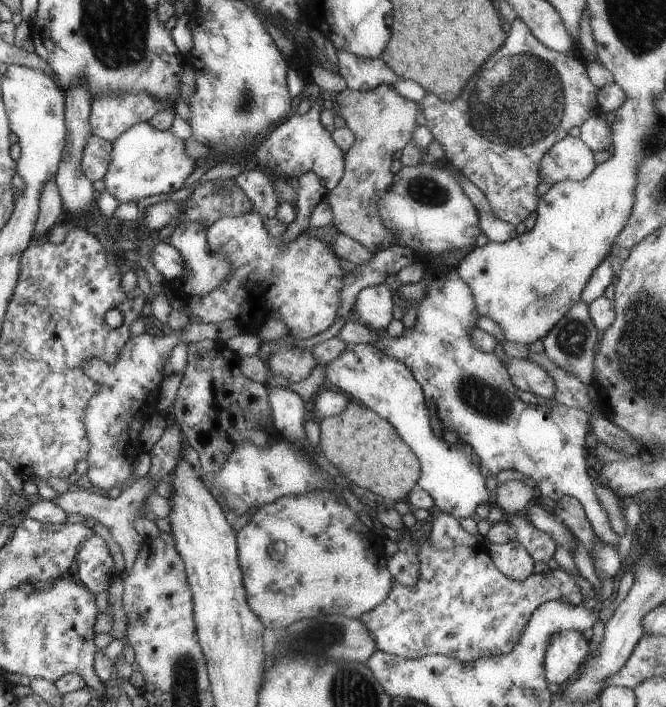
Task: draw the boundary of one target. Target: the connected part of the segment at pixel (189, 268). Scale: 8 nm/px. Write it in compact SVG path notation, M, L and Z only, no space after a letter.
M197 221L177 223L175 230L169 236L169 245L177 250L182 261L182 270L176 280L164 280L163 289L167 288L172 297L182 300L183 303L189 299L202 298L220 286L232 274L232 267L228 259L222 253L210 250L209 246L206 246L206 230Z

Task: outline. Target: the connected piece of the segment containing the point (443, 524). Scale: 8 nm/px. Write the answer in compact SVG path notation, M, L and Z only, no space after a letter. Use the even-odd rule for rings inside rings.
M444 513L437 514L431 524L429 541L438 549L445 549L459 544L473 545L480 541L479 538L464 532L460 528L458 520L450 515Z

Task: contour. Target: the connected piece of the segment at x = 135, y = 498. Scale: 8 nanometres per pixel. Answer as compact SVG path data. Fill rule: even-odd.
M147 477L139 478L135 480L134 484L131 484L129 488L125 488L120 495L115 499L109 499L105 496L98 496L92 490L73 490L73 492L65 492L57 496L57 498L50 500L54 505L59 506L67 515L84 516L92 515L93 518L101 523L106 529L109 530L109 534L115 540L123 559L125 560L125 570L132 566L134 559L138 552L138 546L140 545L140 536L133 529L133 521L142 516L142 511L145 509L145 502L147 498L150 498L154 494L154 487L157 482Z

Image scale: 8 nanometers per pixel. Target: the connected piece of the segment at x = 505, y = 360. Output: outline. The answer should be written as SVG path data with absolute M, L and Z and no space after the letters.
M495 340L491 353L505 366L514 388L544 399L551 398L555 393L552 379L537 364L527 358L521 360L507 357L499 340Z

